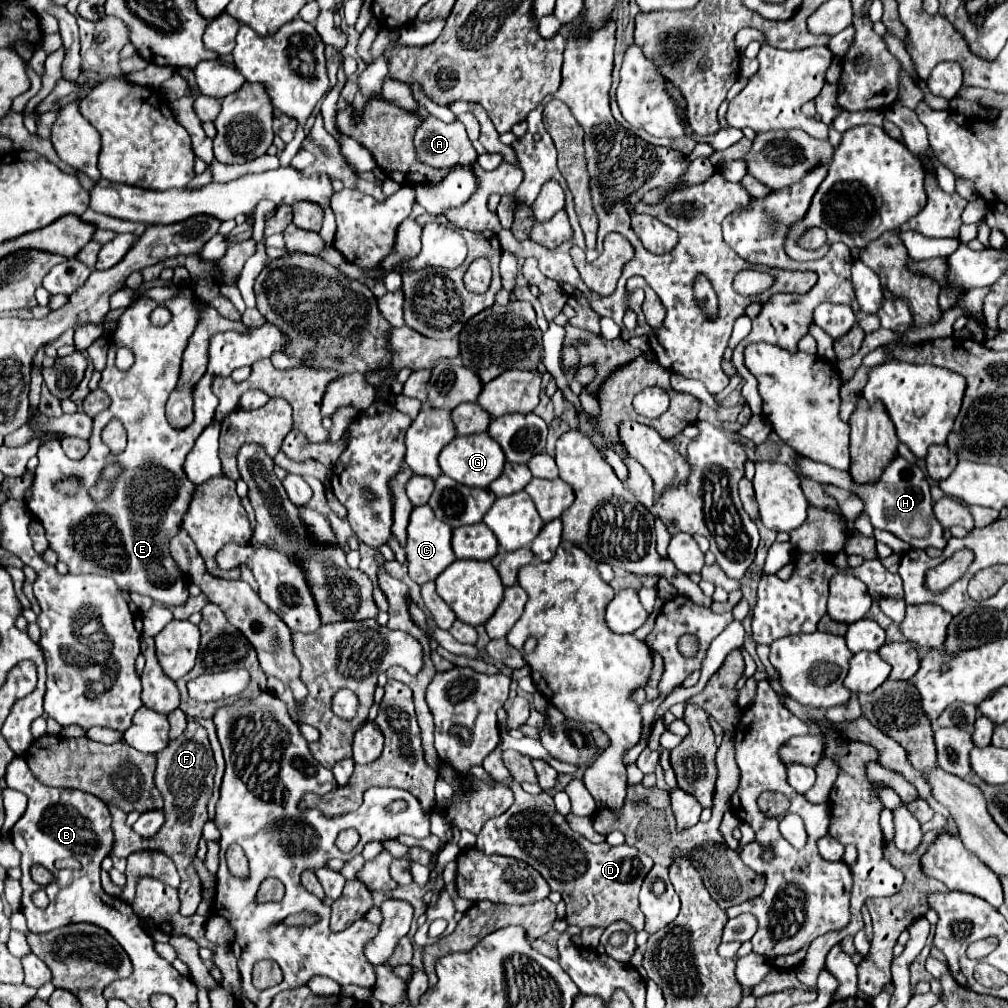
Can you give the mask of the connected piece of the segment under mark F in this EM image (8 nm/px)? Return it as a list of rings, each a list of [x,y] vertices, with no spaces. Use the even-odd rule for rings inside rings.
[[[188,721],[184,733],[178,739],[168,741],[166,749],[158,751],[158,767],[156,767],[156,773],[154,773],[154,781],[156,781],[158,791],[164,797],[166,821],[164,821],[162,829],[156,833],[156,837],[152,837],[150,841],[138,837],[132,827],[126,827],[126,813],[118,807],[108,805],[110,815],[112,815],[112,831],[114,831],[112,855],[128,857],[130,853],[136,853],[136,851],[142,851],[142,849],[154,849],[154,851],[166,853],[174,861],[174,865],[178,869],[178,875],[182,877],[180,913],[186,915],[186,917],[194,915],[198,903],[202,901],[202,897],[200,897],[202,885],[200,885],[198,875],[192,867],[192,859],[194,859],[196,849],[198,849],[198,839],[202,835],[202,827],[208,821],[206,805],[208,805],[208,799],[212,797],[214,773],[216,773],[216,763],[214,763],[214,757],[212,757],[212,749],[210,749],[210,743],[208,743],[206,729],[196,721]]]

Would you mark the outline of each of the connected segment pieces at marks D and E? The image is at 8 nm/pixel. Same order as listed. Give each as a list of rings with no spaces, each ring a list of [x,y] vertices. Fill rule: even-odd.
[[[516,783],[510,789],[514,791],[514,805],[506,813],[486,821],[486,825],[478,833],[474,849],[482,851],[486,855],[496,853],[496,855],[516,857],[516,859],[526,861],[534,869],[538,869],[540,875],[550,885],[550,889],[558,891],[562,895],[562,899],[566,903],[566,921],[570,925],[578,925],[580,929],[582,927],[608,927],[610,923],[622,919],[622,921],[628,921],[636,931],[642,931],[644,929],[644,915],[642,915],[640,905],[638,905],[638,893],[640,893],[644,877],[654,867],[654,861],[646,853],[640,853],[638,849],[628,847],[628,845],[610,847],[608,843],[594,845],[590,841],[586,841],[580,833],[574,833],[570,829],[566,817],[562,817],[554,809],[554,801],[548,793],[528,795]]]
[[[182,287],[180,295],[166,301],[174,321],[164,327],[154,327],[150,323],[150,313],[154,307],[156,301],[138,297],[118,317],[116,329],[110,333],[108,363],[100,379],[100,389],[110,395],[112,405],[92,421],[90,451],[84,459],[74,461],[66,459],[60,441],[46,441],[38,449],[38,467],[32,485],[32,499],[28,505],[30,513],[46,529],[50,549],[56,551],[58,559],[68,565],[70,573],[106,575],[112,577],[124,591],[148,595],[154,601],[172,607],[186,603],[188,583],[170,557],[168,543],[170,537],[178,533],[182,517],[190,505],[190,497],[196,489],[196,485],[184,473],[184,459],[198,435],[214,419],[218,399],[210,387],[212,377],[230,375],[236,367],[252,365],[258,359],[270,359],[274,353],[284,353],[284,347],[290,343],[290,339],[286,333],[282,333],[282,329],[278,329],[278,325],[270,321],[260,327],[250,327],[246,333],[216,333],[210,339],[208,369],[192,389],[194,423],[186,429],[172,429],[166,421],[164,405],[178,385],[182,353],[194,333],[194,325],[198,325],[202,299],[194,295],[192,287]],[[118,347],[126,347],[134,353],[136,361],[128,371],[120,371],[114,365]],[[112,417],[118,417],[128,433],[128,447],[120,455],[110,453],[110,449],[100,439],[104,425]],[[110,463],[118,463],[122,471],[114,479],[110,495],[102,501],[94,501],[90,497],[90,489],[98,483],[102,469]],[[68,475],[82,477],[82,487],[74,497],[66,497],[52,487],[54,481]]]

